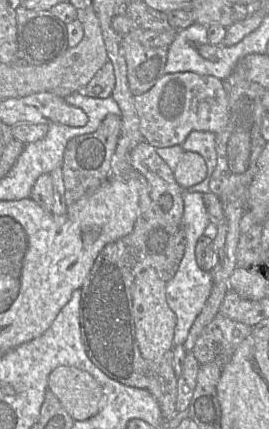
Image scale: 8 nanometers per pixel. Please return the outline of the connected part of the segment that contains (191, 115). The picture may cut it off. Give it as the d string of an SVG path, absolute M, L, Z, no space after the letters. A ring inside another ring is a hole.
M193 72L165 73L144 94L134 96L140 132L154 148L182 145L191 131L217 134L229 120L229 97L223 80Z

